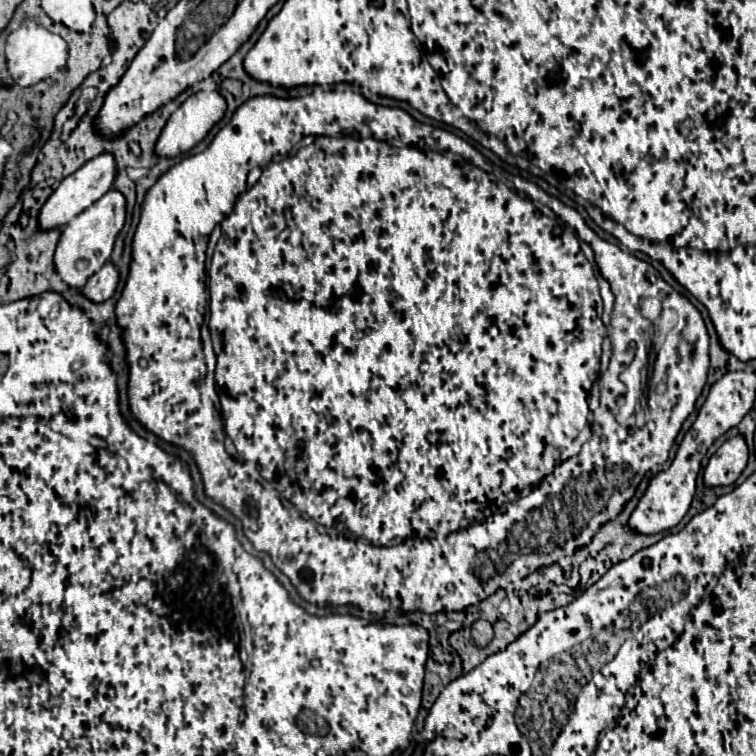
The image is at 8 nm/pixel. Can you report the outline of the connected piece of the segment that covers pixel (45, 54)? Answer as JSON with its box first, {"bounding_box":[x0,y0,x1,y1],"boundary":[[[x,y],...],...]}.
{"bounding_box":[5,19,69,87],"boundary":[[[25,19],[19,29],[11,31],[11,35],[7,37],[7,45],[5,45],[5,53],[7,53],[7,67],[9,67],[9,75],[13,77],[13,81],[21,87],[33,87],[39,81],[51,79],[55,77],[69,59],[69,47],[67,41],[57,35],[47,31],[43,25],[39,25],[35,19]]]}

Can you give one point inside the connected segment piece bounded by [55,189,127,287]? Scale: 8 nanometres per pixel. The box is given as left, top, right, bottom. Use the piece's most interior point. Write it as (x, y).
(86, 243)

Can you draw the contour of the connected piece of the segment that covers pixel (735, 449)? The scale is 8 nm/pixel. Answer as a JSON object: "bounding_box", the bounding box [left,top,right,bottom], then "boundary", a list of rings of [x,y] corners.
{"bounding_box":[703,435,749,487],"boundary":[[[735,435],[733,439],[727,439],[717,453],[709,459],[705,471],[703,471],[703,481],[709,487],[717,485],[733,485],[737,477],[743,473],[745,465],[749,459],[749,447],[745,443],[743,435]]]}

